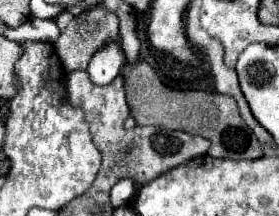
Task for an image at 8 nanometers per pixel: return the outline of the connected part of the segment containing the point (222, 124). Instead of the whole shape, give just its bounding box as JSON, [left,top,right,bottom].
[121,58,263,158]

